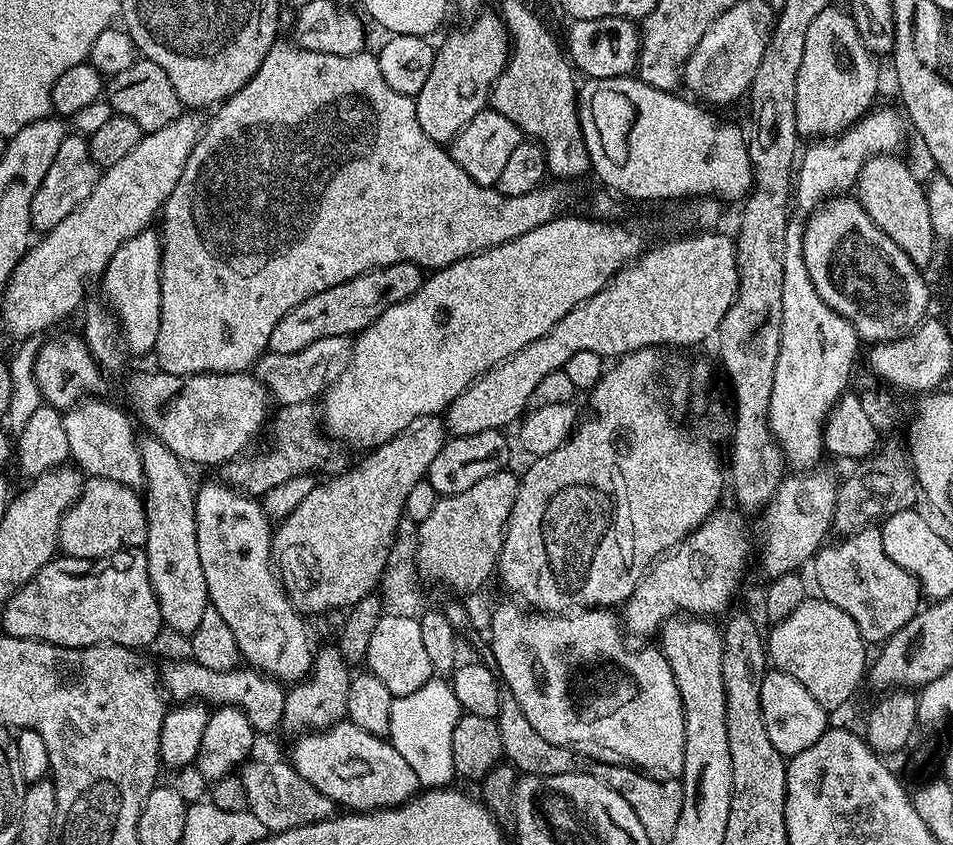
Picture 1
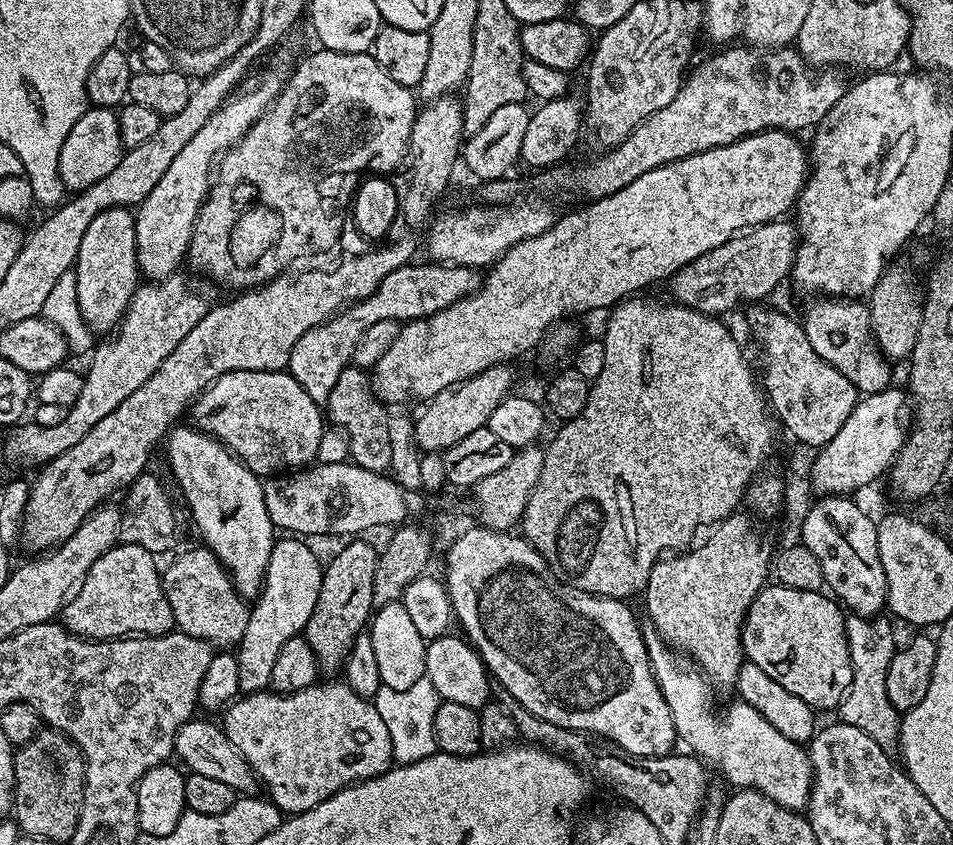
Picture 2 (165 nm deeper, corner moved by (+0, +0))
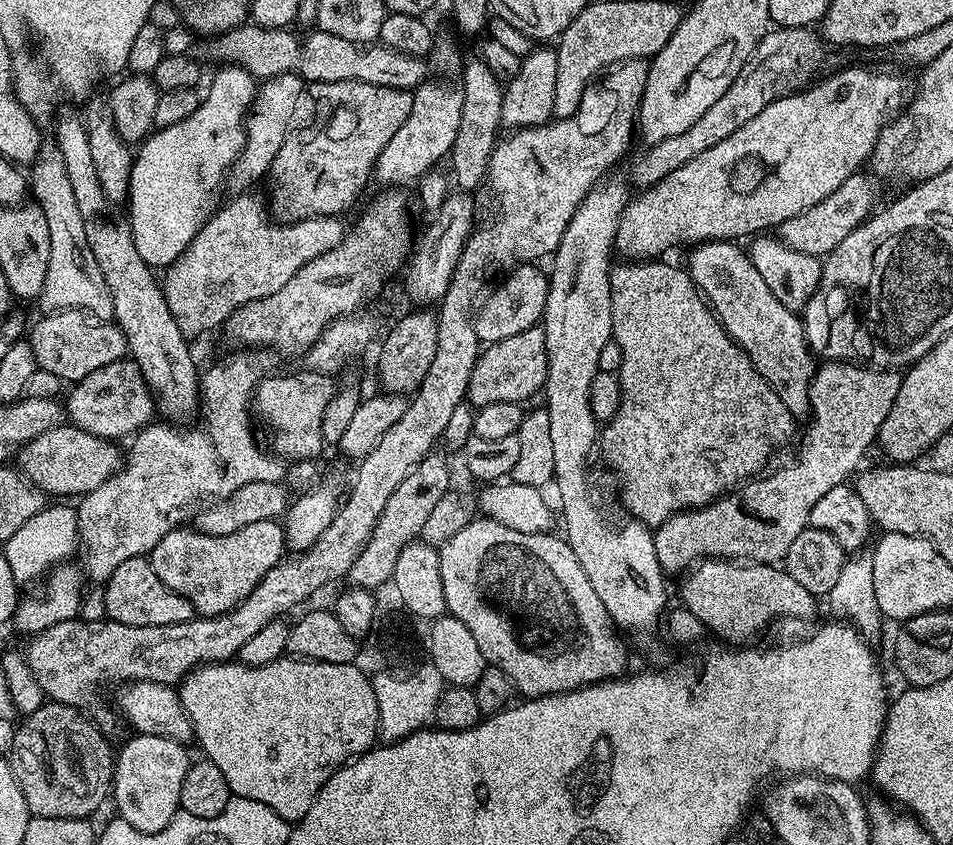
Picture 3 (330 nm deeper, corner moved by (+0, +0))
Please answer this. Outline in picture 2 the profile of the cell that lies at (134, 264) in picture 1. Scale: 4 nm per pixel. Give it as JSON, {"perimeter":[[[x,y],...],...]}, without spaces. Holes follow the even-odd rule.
{"perimeter":[[[268,72],[249,92],[226,100],[209,118],[206,126],[202,126],[202,130],[198,130],[186,146],[182,146],[174,162],[170,162],[170,170],[162,174],[158,186],[154,186],[154,190],[150,190],[150,194],[135,209],[136,262],[149,281],[159,282],[177,275],[179,268],[176,267],[180,263],[183,265],[188,255],[190,238],[200,216],[200,208],[208,197],[210,177],[218,157],[244,137],[248,127],[276,101],[281,87],[282,76],[280,78],[276,72]]]}

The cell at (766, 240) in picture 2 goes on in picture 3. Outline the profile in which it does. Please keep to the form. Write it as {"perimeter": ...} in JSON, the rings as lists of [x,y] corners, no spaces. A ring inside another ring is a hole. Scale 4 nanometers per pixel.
{"perimeter":[[[862,170],[856,172],[846,182],[842,182],[842,186],[838,186],[838,190],[834,190],[834,194],[830,194],[830,198],[826,198],[822,202],[818,202],[818,206],[810,206],[810,210],[782,222],[778,229],[779,239],[783,240],[786,246],[799,252],[805,252],[817,258],[827,256],[834,250],[834,246],[838,246],[838,242],[842,242],[842,238],[846,238],[846,234],[853,232],[869,216],[873,215],[874,209],[877,207],[877,205],[875,206],[875,182],[877,183],[877,181],[871,175],[868,177],[865,174],[867,173]]]}

